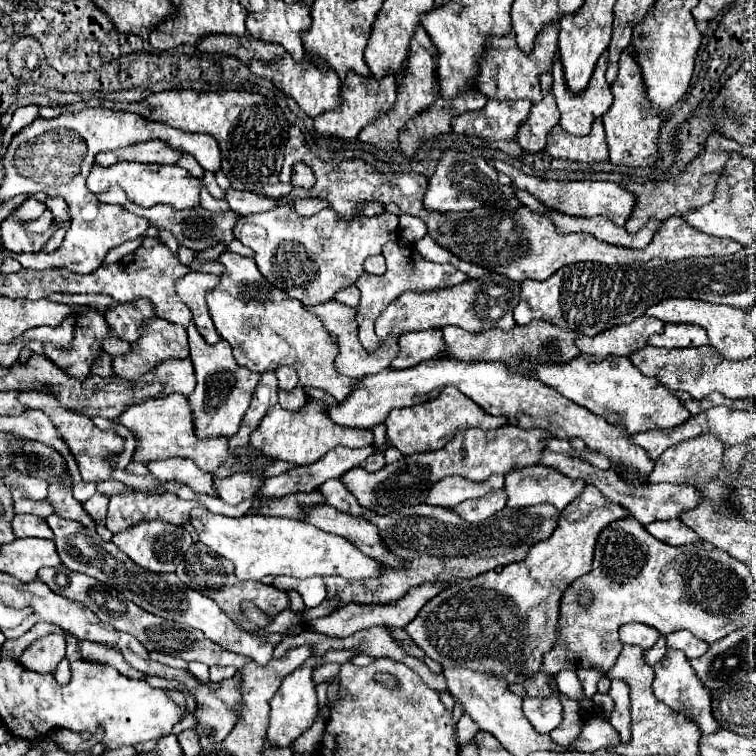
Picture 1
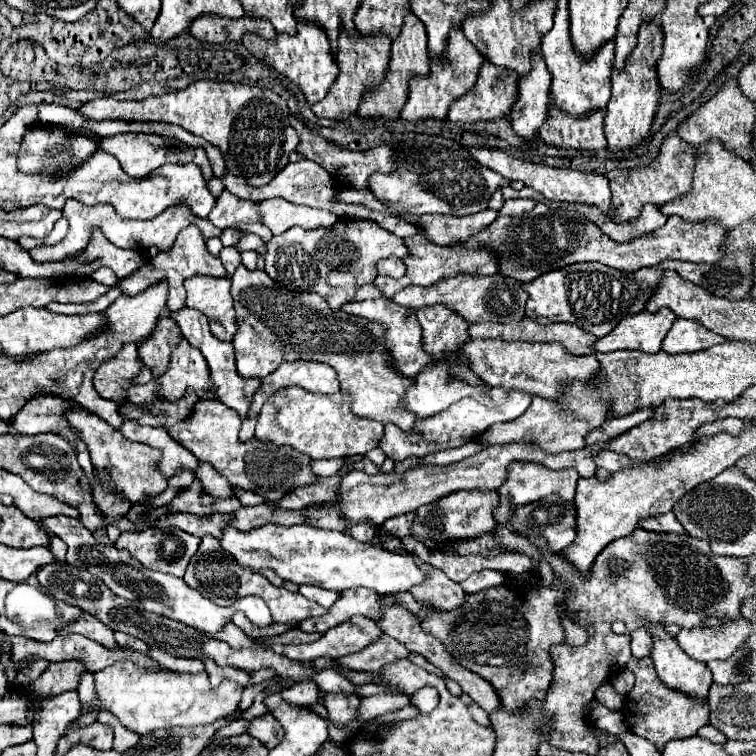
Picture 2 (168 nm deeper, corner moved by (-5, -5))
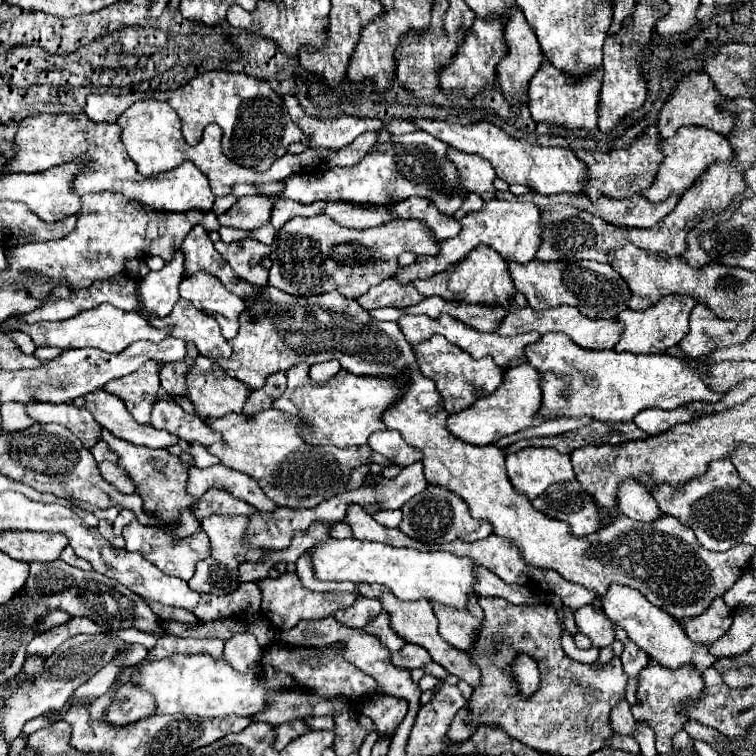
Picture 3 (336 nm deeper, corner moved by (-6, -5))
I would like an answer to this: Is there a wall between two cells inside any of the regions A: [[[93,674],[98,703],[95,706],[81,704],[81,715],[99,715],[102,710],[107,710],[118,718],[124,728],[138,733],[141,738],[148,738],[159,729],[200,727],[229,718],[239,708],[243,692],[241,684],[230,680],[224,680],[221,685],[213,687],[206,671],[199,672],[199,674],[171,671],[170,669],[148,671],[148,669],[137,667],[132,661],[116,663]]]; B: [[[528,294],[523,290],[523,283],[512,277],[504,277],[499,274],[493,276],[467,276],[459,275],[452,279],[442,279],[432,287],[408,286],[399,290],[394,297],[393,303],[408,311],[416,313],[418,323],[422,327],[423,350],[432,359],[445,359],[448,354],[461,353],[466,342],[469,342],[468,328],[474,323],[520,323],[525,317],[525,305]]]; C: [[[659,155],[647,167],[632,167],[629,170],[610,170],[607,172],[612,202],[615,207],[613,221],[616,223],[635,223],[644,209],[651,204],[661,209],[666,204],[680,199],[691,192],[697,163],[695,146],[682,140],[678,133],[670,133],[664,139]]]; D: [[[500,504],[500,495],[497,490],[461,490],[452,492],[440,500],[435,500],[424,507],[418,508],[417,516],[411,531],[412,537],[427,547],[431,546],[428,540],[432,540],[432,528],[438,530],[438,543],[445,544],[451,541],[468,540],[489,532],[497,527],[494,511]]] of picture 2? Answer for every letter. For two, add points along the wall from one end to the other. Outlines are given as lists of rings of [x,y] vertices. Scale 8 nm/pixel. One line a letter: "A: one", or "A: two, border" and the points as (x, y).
A: one
B: two, border (415, 312), (422, 307), (439, 303), (453, 310), (468, 325)
C: one
D: one

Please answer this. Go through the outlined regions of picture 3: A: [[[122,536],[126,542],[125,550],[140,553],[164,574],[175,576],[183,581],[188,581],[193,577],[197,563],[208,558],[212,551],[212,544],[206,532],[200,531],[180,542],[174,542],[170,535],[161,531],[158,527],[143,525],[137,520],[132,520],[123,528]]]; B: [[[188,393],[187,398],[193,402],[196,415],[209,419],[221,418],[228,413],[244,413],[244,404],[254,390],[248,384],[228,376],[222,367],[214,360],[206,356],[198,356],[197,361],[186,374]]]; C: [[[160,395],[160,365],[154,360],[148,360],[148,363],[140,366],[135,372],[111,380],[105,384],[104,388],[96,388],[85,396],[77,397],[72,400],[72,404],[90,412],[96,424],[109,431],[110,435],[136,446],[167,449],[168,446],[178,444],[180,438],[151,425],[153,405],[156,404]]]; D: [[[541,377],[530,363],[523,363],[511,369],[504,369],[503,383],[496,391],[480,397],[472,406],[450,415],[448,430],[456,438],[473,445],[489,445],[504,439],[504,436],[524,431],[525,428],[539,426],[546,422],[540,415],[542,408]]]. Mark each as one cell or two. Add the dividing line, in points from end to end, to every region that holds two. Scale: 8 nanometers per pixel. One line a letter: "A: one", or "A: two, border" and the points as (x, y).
A: one
B: one
C: two, border (103, 389), (116, 395), (134, 419), (143, 424), (150, 425)
D: one

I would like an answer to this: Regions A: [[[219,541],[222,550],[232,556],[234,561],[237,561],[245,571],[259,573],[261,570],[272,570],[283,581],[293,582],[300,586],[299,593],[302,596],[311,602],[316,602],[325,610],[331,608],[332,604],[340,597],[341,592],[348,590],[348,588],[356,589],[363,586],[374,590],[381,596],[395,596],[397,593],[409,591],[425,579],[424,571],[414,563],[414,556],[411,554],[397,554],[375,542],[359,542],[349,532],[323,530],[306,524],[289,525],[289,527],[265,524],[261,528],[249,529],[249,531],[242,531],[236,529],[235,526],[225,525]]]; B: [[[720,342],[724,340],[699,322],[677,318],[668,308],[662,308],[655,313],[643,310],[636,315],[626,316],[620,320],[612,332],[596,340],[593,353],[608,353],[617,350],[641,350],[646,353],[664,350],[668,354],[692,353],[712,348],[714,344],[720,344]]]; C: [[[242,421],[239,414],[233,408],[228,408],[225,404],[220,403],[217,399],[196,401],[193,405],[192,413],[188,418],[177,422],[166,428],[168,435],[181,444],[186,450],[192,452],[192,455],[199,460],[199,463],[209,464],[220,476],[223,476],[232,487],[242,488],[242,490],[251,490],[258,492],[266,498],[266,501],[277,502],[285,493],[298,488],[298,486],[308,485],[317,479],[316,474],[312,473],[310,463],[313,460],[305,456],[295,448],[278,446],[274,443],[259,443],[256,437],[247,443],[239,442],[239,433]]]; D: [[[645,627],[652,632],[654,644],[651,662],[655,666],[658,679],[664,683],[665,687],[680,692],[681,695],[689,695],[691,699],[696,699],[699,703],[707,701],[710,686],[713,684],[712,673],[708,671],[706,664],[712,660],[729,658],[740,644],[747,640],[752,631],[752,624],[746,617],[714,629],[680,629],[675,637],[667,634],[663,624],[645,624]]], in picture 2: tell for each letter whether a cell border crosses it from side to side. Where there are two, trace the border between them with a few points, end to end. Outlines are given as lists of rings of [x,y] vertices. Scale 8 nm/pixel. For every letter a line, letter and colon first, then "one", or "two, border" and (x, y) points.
A: two, border (300, 586), (307, 583), (340, 592)
B: two, border (677, 319), (669, 327), (663, 338), (661, 349)
C: one
D: two, border (675, 637), (675, 641), (690, 656), (705, 664)

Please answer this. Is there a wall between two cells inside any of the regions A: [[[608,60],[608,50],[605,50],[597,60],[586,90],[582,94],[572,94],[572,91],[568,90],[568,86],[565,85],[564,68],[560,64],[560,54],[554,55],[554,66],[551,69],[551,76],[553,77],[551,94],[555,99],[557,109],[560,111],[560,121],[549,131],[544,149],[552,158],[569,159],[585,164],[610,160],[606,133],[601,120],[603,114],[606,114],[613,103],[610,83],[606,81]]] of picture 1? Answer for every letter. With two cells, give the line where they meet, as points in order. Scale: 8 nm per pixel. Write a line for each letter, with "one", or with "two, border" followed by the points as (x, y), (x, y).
A: two, border (600, 119), (597, 117), (590, 127), (590, 132), (582, 135), (568, 133), (558, 125)

